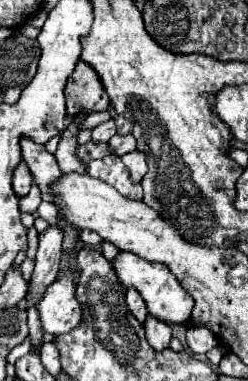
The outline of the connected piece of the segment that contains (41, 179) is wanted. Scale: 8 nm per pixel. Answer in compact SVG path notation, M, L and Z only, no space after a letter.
M22 139L22 159L28 165L42 201L52 201L52 193L50 193L50 185L56 183L62 177L62 171L54 159L54 155L50 155L44 145L36 145L30 139Z

